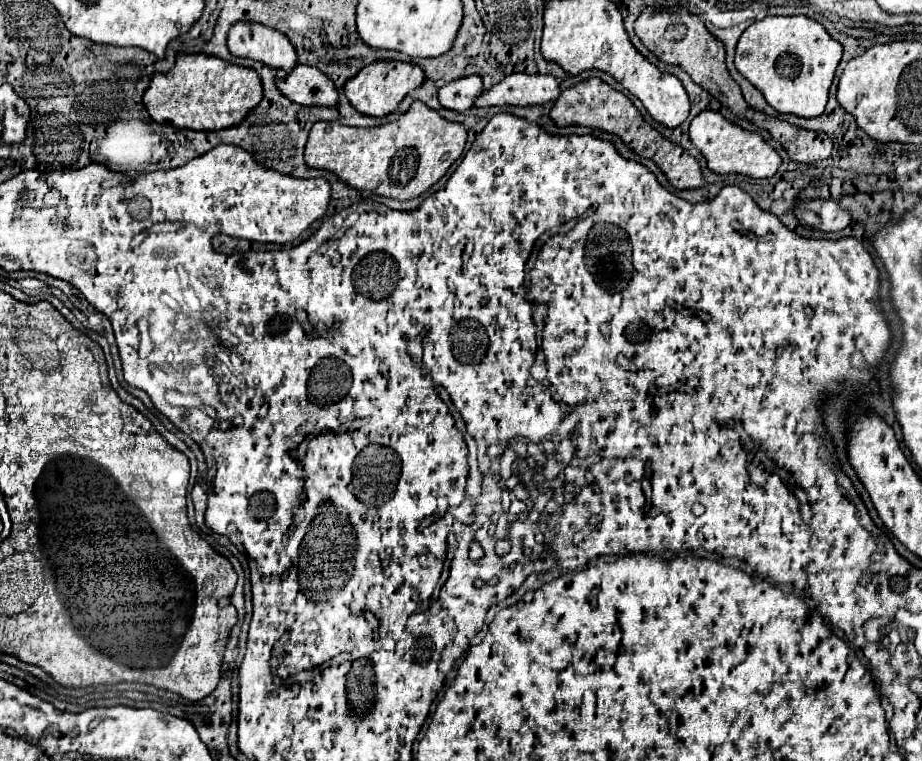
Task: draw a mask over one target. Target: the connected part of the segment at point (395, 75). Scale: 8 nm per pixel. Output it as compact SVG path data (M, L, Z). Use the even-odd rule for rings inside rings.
M375 61L369 67L363 67L353 79L347 81L345 93L357 111L371 117L385 117L389 113L395 113L405 95L421 87L423 83L425 83L425 71L419 65L403 61Z

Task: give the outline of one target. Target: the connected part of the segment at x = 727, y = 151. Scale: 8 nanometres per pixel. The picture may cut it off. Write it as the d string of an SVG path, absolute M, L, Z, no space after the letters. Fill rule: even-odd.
M703 111L693 119L689 137L691 137L691 143L707 159L707 167L713 173L721 173L721 175L741 173L753 179L763 179L763 177L773 177L781 167L779 153L761 135L741 129L739 125L727 121L721 113L715 113L715 111Z

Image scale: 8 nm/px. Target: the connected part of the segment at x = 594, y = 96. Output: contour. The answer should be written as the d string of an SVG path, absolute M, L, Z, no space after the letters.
M599 77L583 81L575 87L565 89L559 99L555 101L549 117L555 125L567 127L567 125L581 125L581 127L593 127L599 131L607 131L611 135L617 135L631 151L635 151L641 157L647 157L659 165L659 169L667 175L669 183L677 189L699 189L705 185L705 179L701 175L699 163L695 157L691 157L685 149L671 143L669 139L661 137L651 125L647 125L641 117L641 113L635 109L635 105L617 89L603 83Z

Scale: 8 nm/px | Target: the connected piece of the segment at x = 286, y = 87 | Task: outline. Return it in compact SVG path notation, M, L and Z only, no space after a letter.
M297 65L291 73L277 71L277 79L281 79L277 83L279 91L297 105L333 107L339 103L333 81L325 73L317 71L317 67Z

